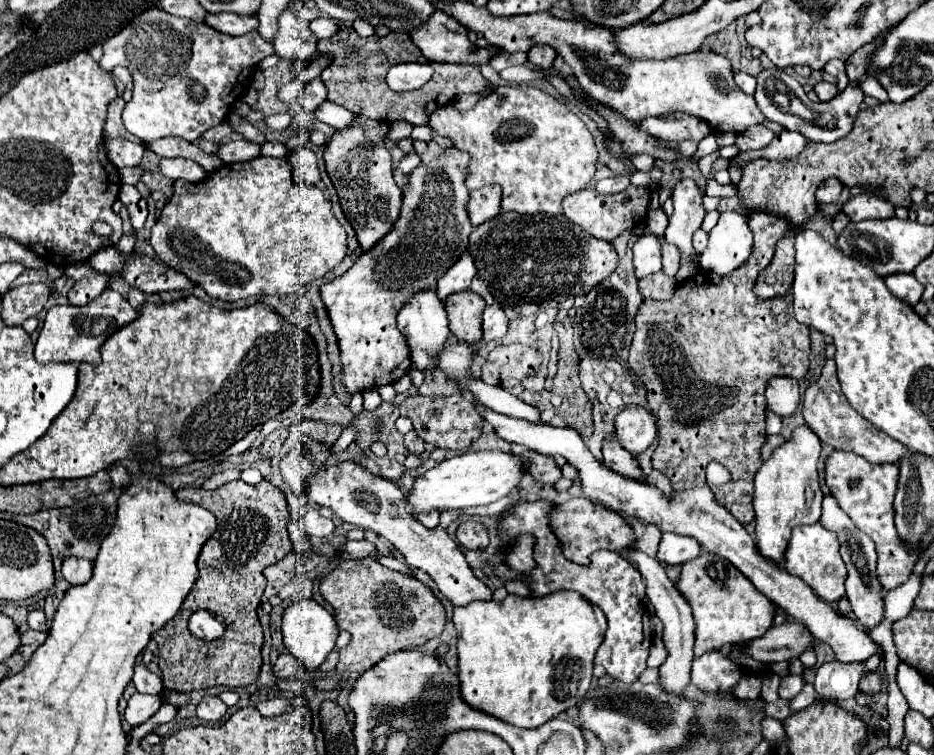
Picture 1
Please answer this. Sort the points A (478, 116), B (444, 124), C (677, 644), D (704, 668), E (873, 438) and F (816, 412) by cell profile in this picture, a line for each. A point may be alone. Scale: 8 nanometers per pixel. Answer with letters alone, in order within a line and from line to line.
A B
C
D
E F

